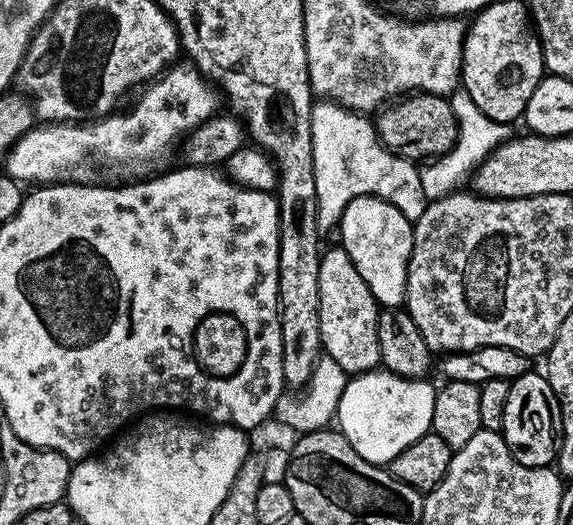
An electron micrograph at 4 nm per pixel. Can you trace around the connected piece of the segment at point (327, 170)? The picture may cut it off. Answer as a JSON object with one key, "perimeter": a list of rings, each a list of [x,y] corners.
{"perimeter":[[[321,99],[315,101],[310,123],[319,235],[324,236],[328,230],[335,229],[341,223],[344,208],[352,199],[361,197],[384,199],[411,222],[423,215],[428,200],[424,196],[421,169],[415,161],[400,157],[382,145],[367,115]]]}

